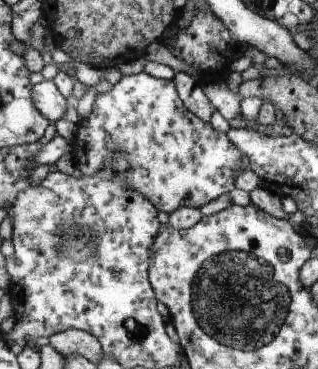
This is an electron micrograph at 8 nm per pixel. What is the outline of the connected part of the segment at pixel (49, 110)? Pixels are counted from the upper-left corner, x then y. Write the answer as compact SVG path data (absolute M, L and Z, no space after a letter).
M47 79L33 85L33 102L39 112L53 123L59 120L68 108L66 98L55 83Z

